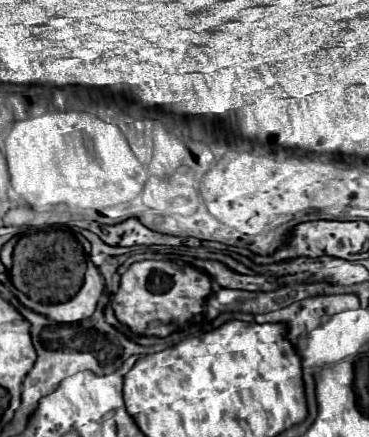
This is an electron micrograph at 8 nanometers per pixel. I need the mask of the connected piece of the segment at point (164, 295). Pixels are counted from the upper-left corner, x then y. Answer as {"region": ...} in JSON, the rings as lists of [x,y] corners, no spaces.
{"region":[[[139,261],[121,275],[113,311],[115,317],[135,335],[167,337],[185,321],[193,319],[193,315],[199,315],[210,295],[211,277],[191,265],[179,267],[173,261]]]}

